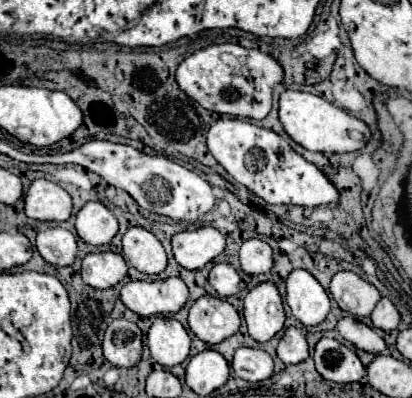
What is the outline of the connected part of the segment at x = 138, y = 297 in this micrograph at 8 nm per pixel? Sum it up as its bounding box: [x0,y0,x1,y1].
[120,278,188,316]

